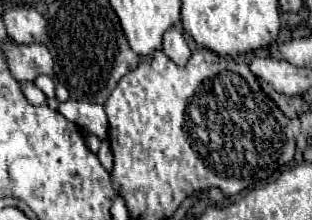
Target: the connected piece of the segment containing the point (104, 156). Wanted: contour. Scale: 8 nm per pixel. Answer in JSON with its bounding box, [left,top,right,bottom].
[99,141,113,171]

